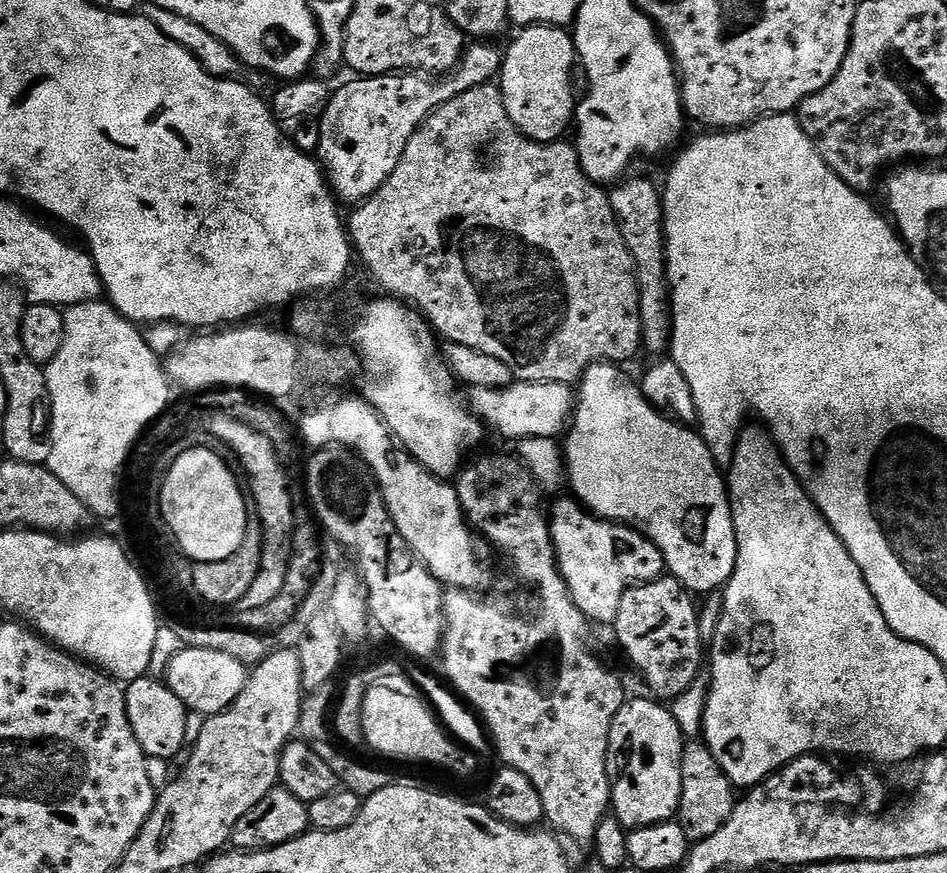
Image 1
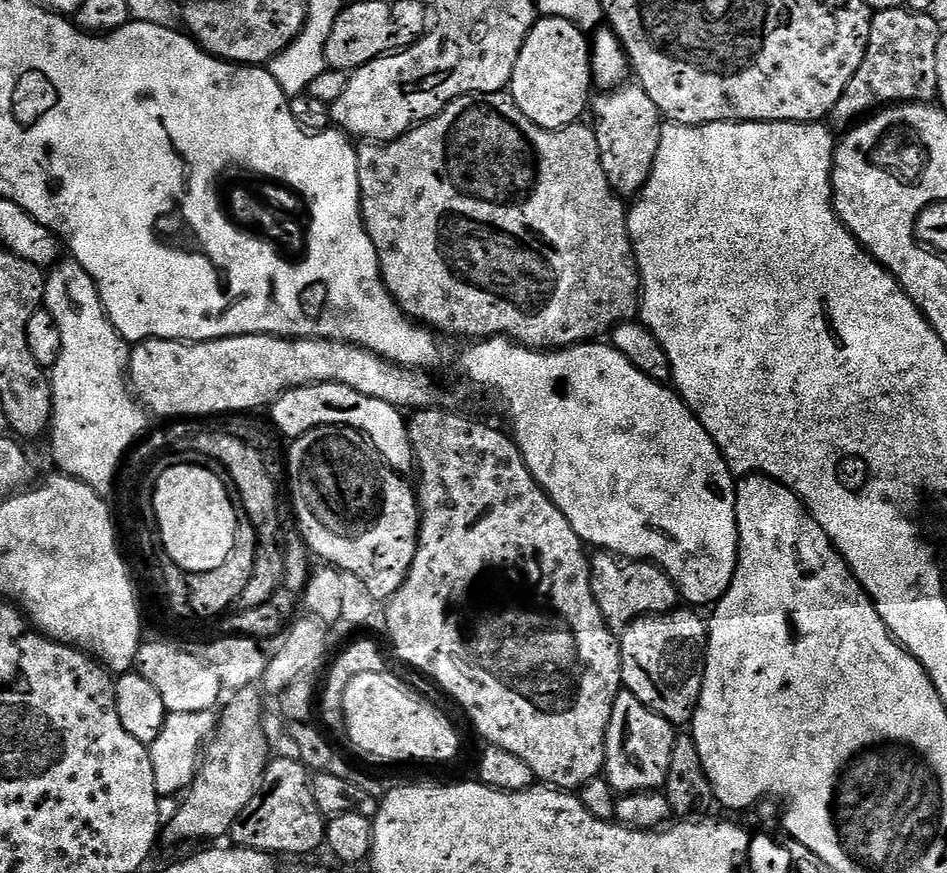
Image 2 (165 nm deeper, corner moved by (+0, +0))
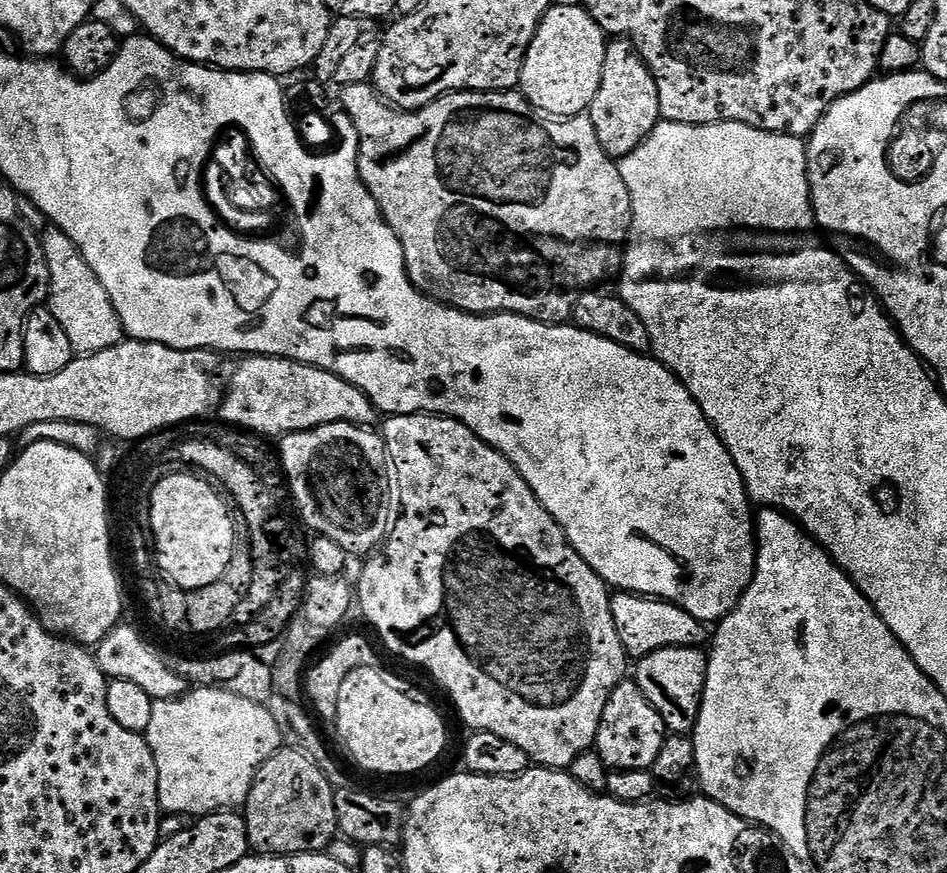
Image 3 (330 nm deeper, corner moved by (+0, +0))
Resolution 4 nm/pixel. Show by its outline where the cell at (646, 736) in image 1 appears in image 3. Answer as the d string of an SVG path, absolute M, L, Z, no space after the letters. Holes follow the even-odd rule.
M625 682L618 685L614 694L610 694L610 702L606 702L606 710L598 726L594 748L608 763L609 769L651 769L652 763L658 758L658 750L662 750L665 735L666 729L658 710L650 706L650 702L637 684Z

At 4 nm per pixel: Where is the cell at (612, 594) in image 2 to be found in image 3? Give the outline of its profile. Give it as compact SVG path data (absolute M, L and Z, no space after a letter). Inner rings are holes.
M617 591L610 602L610 614L614 614L618 638L622 638L622 646L632 658L654 654L654 650L663 648L699 648L710 640L709 629L708 632L704 629L707 628L705 621L694 618L694 614L668 600L657 600L654 596Z

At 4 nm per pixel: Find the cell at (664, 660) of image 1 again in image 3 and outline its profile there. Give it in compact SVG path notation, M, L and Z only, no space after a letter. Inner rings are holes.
M663 648L654 650L654 654L639 657L634 664L634 683L642 690L642 694L658 710L665 729L672 734L688 734L695 729L700 713L700 703L704 697L706 674L708 673L708 652L699 648Z

